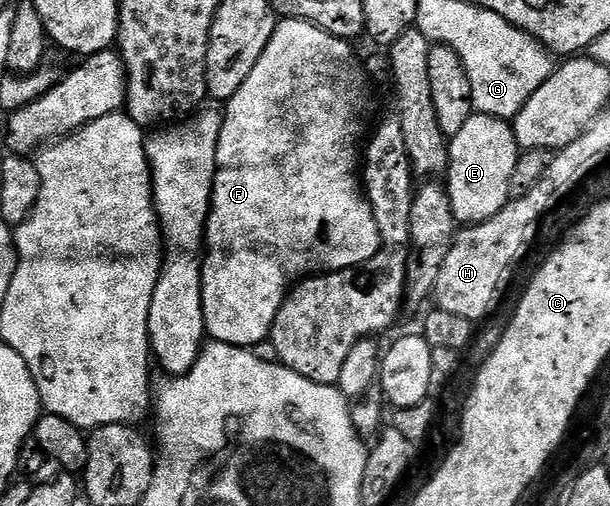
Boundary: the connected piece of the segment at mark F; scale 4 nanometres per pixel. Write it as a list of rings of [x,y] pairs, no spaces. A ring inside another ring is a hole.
[[[279,19],[264,54],[260,54],[260,62],[252,66],[252,74],[248,74],[244,86],[240,86],[240,90],[236,90],[236,94],[225,105],[218,139],[218,169],[214,175],[214,193],[210,199],[210,219],[206,222],[202,262],[202,309],[210,340],[235,344],[237,348],[253,349],[254,345],[263,343],[269,337],[272,322],[276,322],[276,314],[295,282],[315,274],[357,268],[371,260],[382,245],[374,211],[360,179],[360,149],[371,127],[370,111],[374,108],[374,92],[370,89],[370,80],[366,77],[357,54],[350,48],[353,48],[351,41],[342,40],[323,28],[309,24],[307,20]]]

